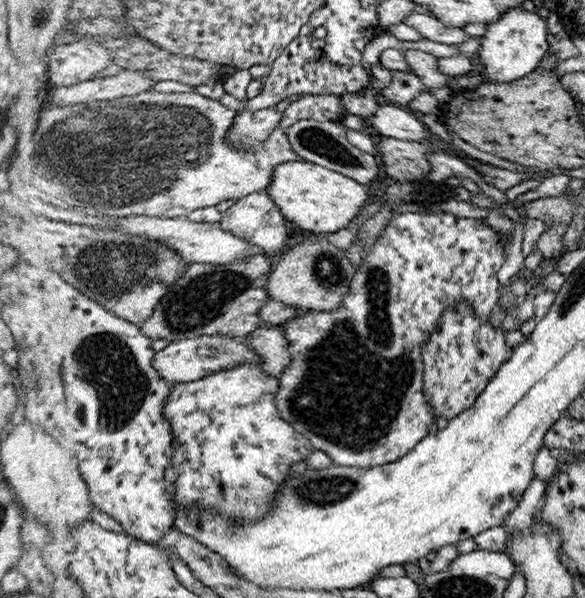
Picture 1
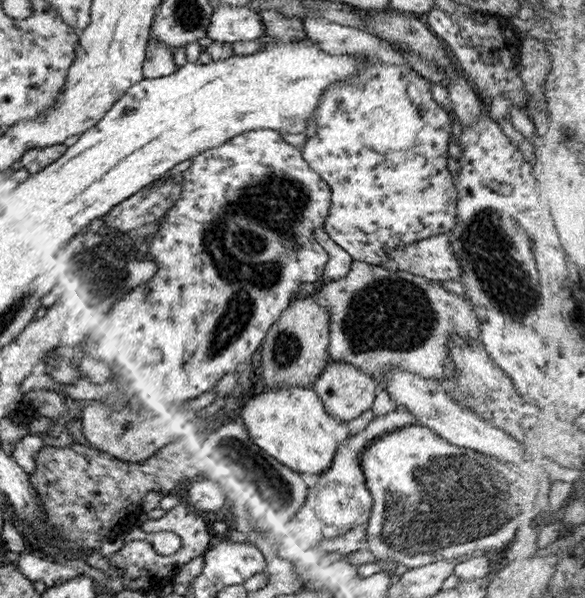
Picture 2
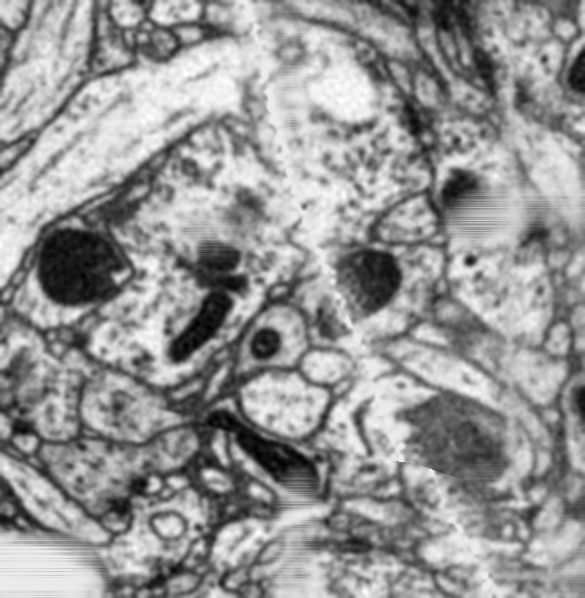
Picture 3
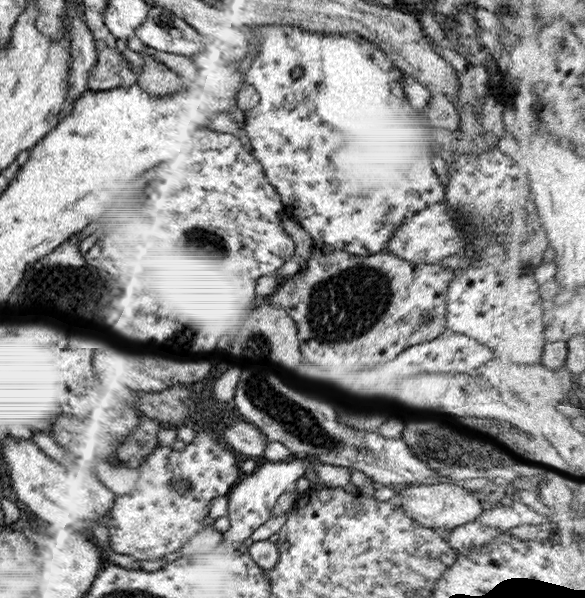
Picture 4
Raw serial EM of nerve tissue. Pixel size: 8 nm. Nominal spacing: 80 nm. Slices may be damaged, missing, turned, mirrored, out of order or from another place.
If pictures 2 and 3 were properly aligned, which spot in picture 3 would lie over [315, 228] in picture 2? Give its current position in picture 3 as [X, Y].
[291, 233]

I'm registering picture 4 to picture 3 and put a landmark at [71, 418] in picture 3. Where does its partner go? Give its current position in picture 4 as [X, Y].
[78, 380]

